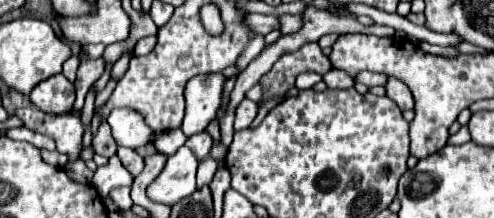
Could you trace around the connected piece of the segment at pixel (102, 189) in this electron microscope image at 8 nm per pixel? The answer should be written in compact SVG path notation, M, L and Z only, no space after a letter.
M110 157L110 163L104 167L98 167L98 171L92 177L92 185L98 189L100 197L106 197L110 189L122 187L122 185L132 185L134 177L124 169L118 157Z

